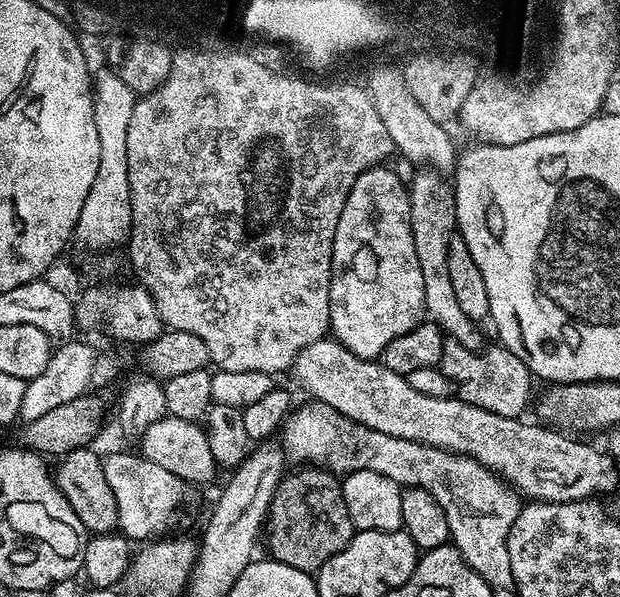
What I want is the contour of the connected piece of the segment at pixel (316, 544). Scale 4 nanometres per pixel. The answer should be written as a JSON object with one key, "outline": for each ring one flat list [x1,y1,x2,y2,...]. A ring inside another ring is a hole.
{"outline":[[327,471,304,472,308,473,289,472,276,484,274,499,270,503,266,518,266,541,268,537,271,560,284,566,285,570,297,569,303,573,315,574,316,570,322,567,322,563,326,563,326,559,338,555,338,551,342,551,342,547,350,543,354,526,350,511,346,511,341,478]]}

